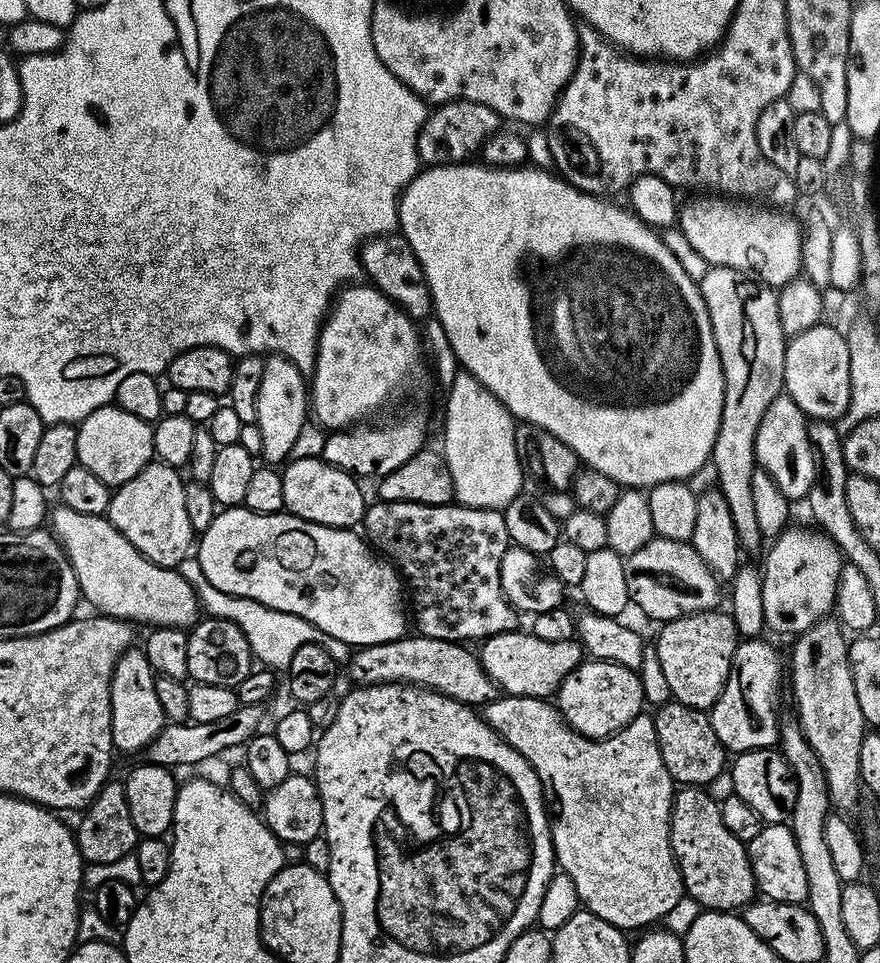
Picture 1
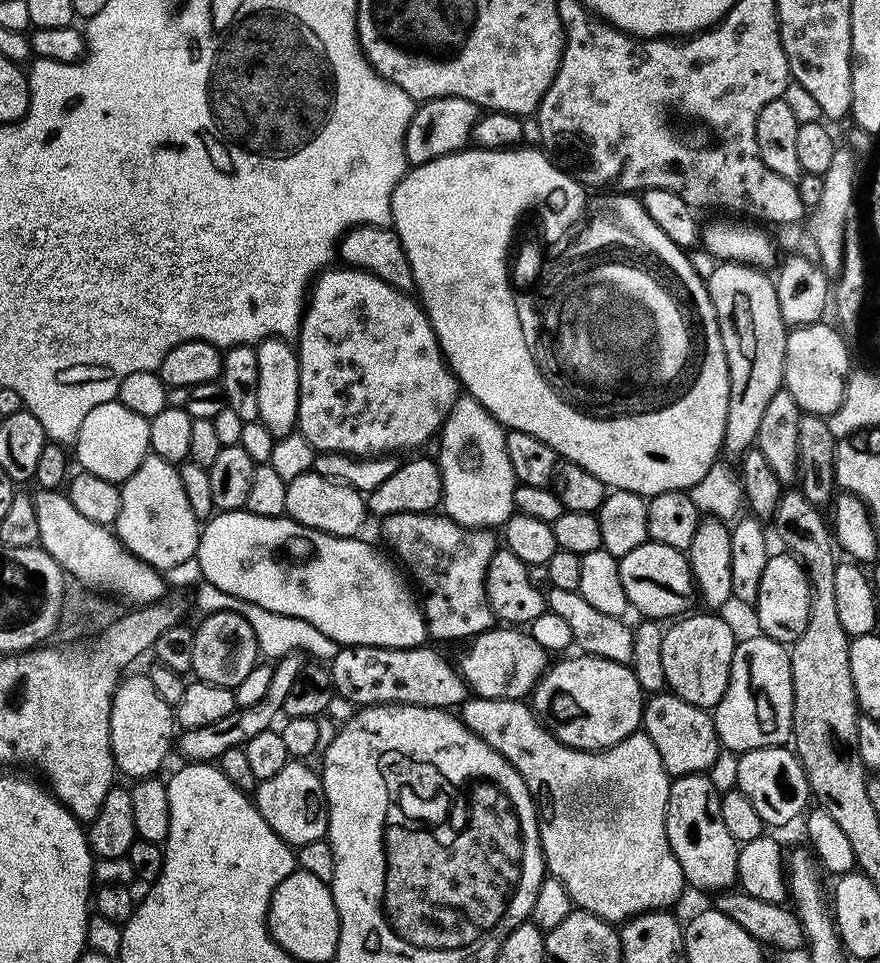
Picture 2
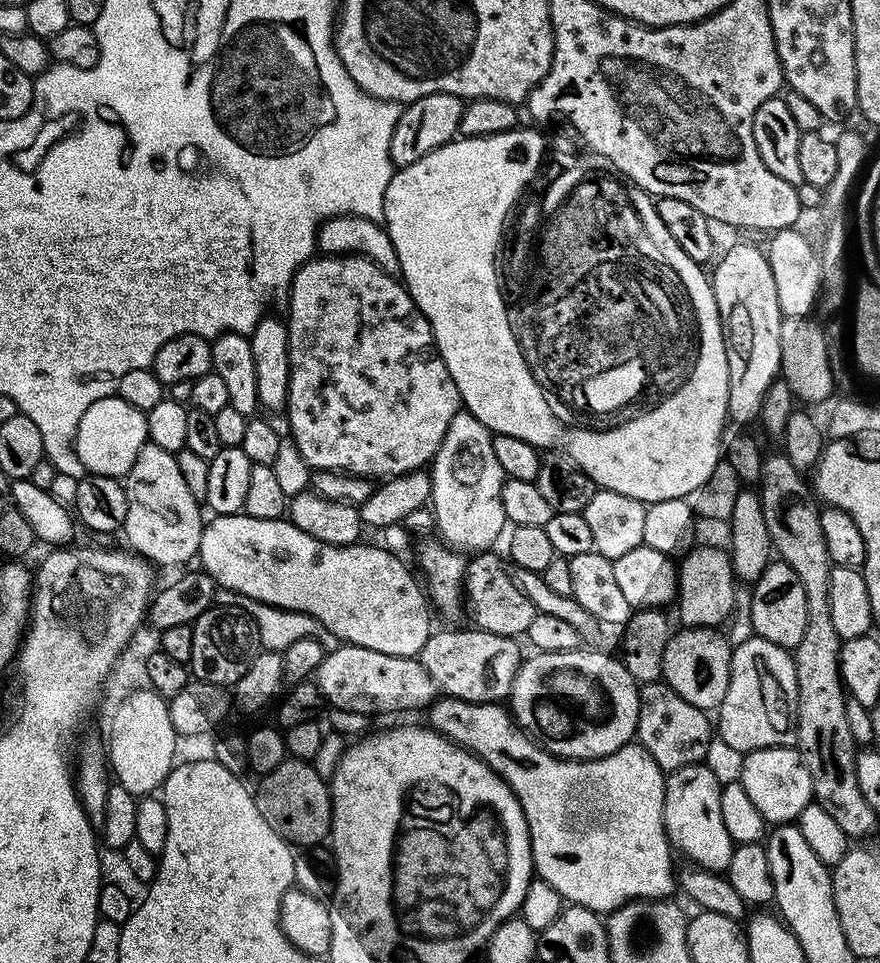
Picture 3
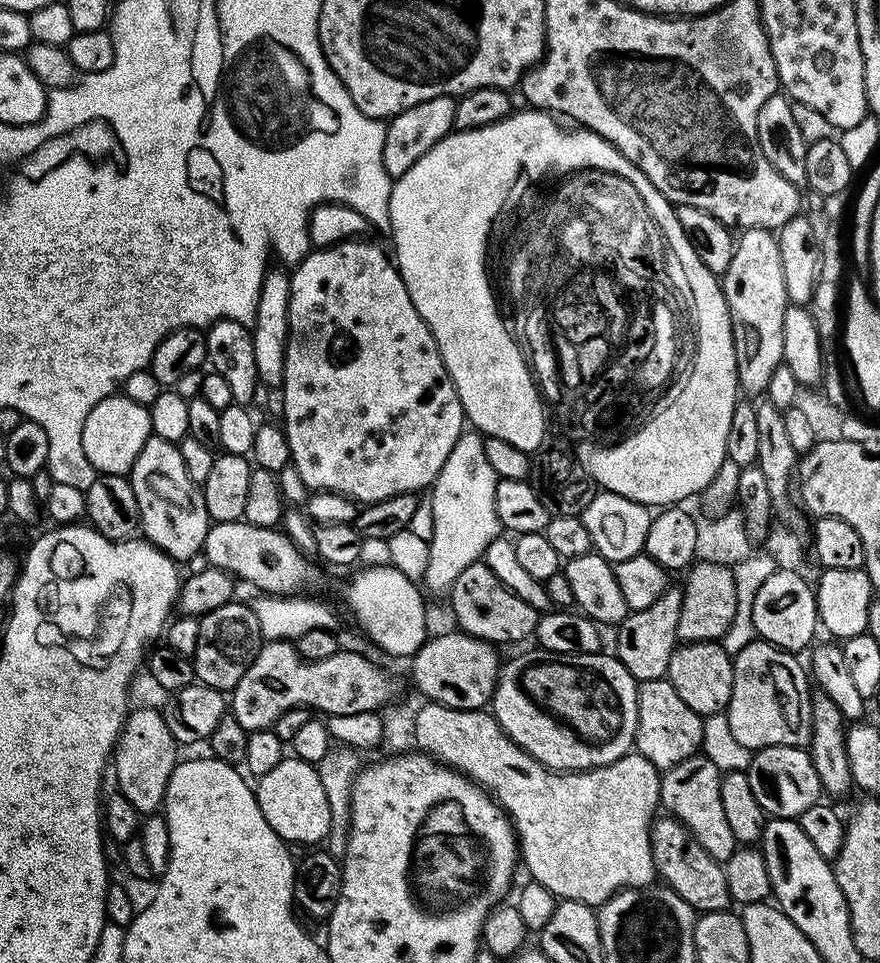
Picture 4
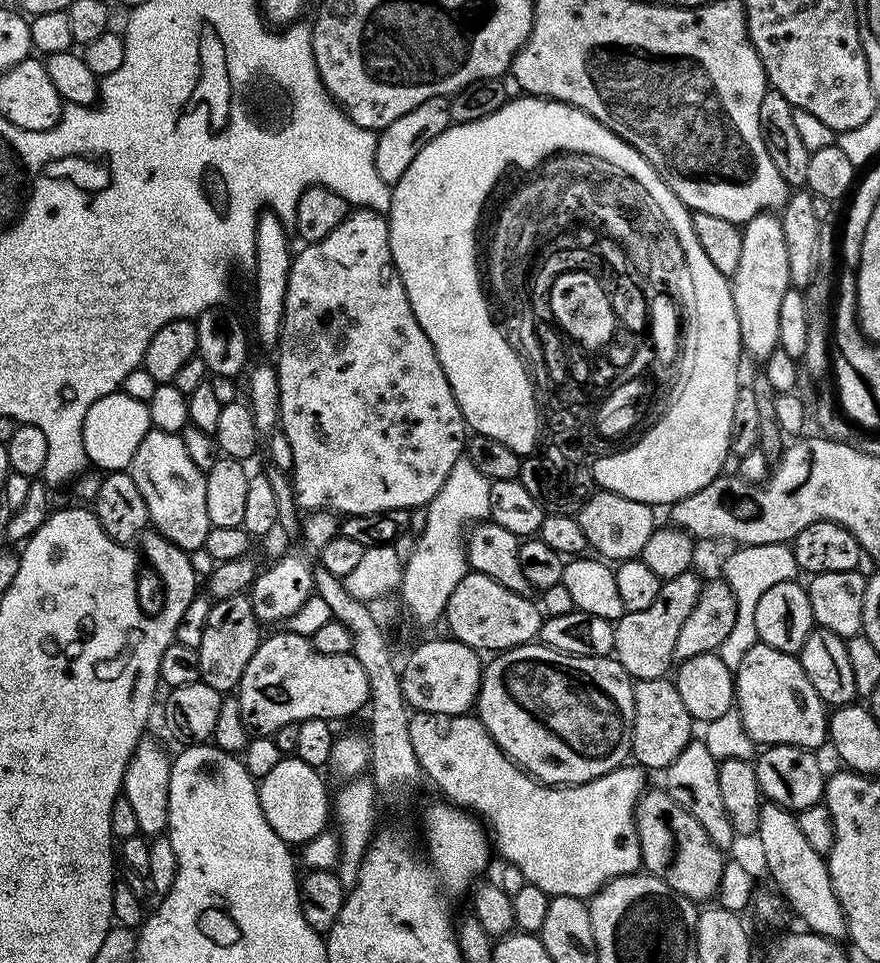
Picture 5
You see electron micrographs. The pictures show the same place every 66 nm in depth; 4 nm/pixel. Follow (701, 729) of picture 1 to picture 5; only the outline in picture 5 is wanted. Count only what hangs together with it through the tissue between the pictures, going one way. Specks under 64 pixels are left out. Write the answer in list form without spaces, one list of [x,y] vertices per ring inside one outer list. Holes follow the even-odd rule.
[[[667,677],[639,680],[633,685],[633,688],[635,690],[635,722],[632,725],[631,751],[633,759],[636,758],[635,761],[648,770],[651,768],[667,769],[692,739],[692,727],[694,727],[692,716],[686,710],[686,706],[683,705],[675,683]]]

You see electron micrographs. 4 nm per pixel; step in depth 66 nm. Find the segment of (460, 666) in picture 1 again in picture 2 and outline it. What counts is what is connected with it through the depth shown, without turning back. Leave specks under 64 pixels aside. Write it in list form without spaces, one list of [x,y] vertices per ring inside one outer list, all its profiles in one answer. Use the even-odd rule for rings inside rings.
[[[358,644],[341,647],[334,661],[334,688],[349,700],[352,706],[370,704],[417,704],[423,708],[458,708],[469,699],[470,689],[457,667],[452,665],[436,650],[418,648],[379,648],[373,644]]]

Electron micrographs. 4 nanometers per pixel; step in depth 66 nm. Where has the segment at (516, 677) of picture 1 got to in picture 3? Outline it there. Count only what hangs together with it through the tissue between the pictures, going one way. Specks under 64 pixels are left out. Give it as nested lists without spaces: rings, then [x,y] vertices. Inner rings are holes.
[[[468,626],[468,629],[466,630],[456,630],[460,628],[444,628],[444,629],[448,630],[444,630],[442,632],[440,632],[440,630],[435,631],[428,637],[426,646],[423,647],[423,650],[420,652],[420,655],[418,657],[418,659],[422,661],[423,665],[430,670],[431,677],[434,678],[434,682],[437,686],[437,689],[443,695],[446,695],[451,699],[470,701],[472,704],[499,703],[500,701],[503,701],[502,698],[507,699],[512,693],[513,680],[515,679],[518,669],[522,663],[522,655],[520,656],[520,648],[517,644],[519,643],[519,641],[511,636],[498,635],[488,630],[480,630],[470,626]]]

